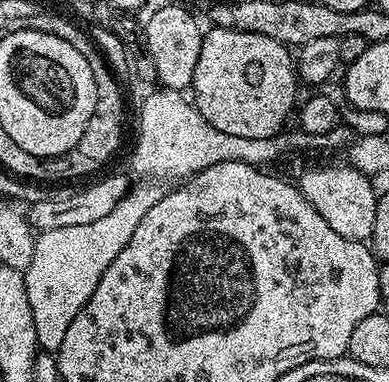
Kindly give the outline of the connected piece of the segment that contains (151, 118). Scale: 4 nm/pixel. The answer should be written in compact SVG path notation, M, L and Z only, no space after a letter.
M150 91L141 104L141 121L137 124L137 145L133 148L133 168L141 176L181 176L188 178L207 166L215 166L219 162L243 162L254 166L269 166L272 160L290 157L289 130L282 130L267 138L235 138L235 134L223 134L223 130L215 130L203 114L199 114L197 105L185 100L180 91Z

